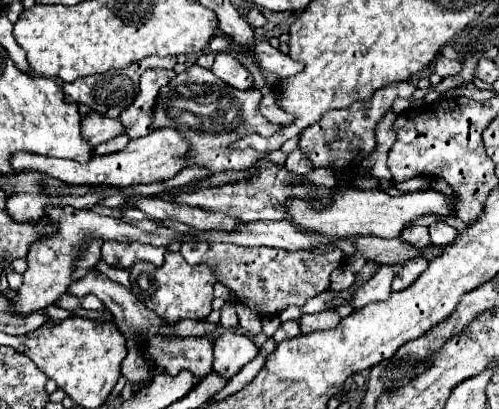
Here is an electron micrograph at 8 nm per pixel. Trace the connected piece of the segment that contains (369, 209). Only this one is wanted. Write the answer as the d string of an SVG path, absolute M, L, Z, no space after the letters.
M347 189L333 197L333 205L323 211L313 211L303 199L289 199L287 211L295 225L305 227L307 231L325 235L325 237L351 237L351 235L375 235L375 237L399 237L401 231L417 221L419 217L451 217L455 215L457 195L443 195L435 189L403 193L397 197L387 195L385 191L357 191Z

